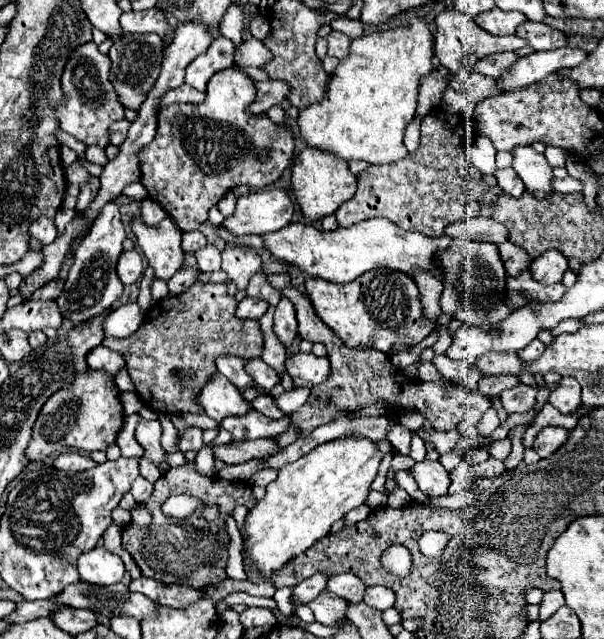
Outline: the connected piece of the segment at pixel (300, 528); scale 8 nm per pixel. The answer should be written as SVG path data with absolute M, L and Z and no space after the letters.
M345 436L315 446L303 458L279 470L277 480L267 486L265 498L249 510L245 520L249 536L245 550L265 580L291 558L327 536L335 520L341 520L347 512L365 504L381 460L383 452L375 440L367 436Z

